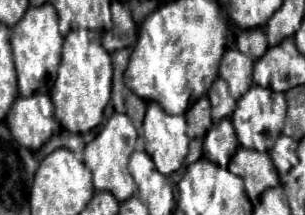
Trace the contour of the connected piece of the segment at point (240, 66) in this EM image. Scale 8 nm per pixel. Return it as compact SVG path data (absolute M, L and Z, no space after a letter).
M228 49L222 57L220 65L220 77L228 83L230 93L234 99L242 97L250 87L252 87L252 67L254 59L248 55L242 55L238 49Z

